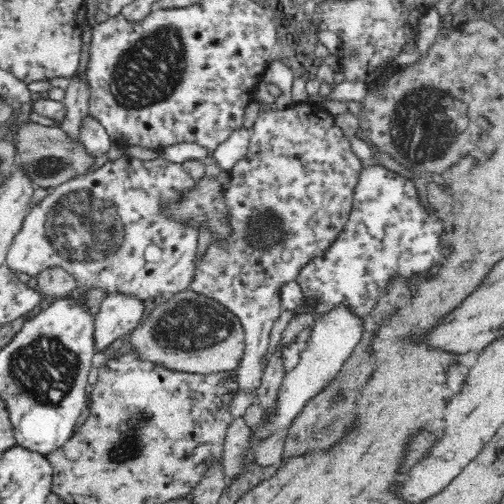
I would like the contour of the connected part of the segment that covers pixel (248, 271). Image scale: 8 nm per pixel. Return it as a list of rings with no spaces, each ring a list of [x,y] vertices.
[[[300,102],[286,110],[268,112],[262,106],[248,142],[246,158],[232,166],[232,180],[222,194],[226,204],[226,224],[232,234],[226,240],[212,236],[214,240],[206,254],[194,262],[194,276],[188,286],[190,290],[230,308],[244,326],[246,354],[236,370],[240,392],[252,392],[260,386],[260,376],[266,368],[264,358],[268,354],[270,330],[284,310],[282,286],[294,282],[310,260],[322,258],[322,254],[338,240],[354,208],[354,192],[364,170],[364,162],[352,152],[352,142],[348,142],[340,126],[336,126],[336,118],[320,104]]]

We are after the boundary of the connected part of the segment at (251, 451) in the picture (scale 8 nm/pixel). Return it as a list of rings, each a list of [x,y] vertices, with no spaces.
[[[342,300],[338,304],[334,304],[334,308],[330,308],[328,312],[324,312],[324,314],[320,314],[316,318],[312,334],[310,334],[310,340],[306,344],[302,344],[300,362],[294,368],[284,372],[284,378],[280,382],[278,396],[276,396],[276,406],[262,412],[264,420],[260,422],[260,426],[256,430],[248,428],[248,448],[242,454],[240,472],[236,476],[232,476],[228,480],[228,484],[232,480],[236,480],[238,476],[246,474],[248,466],[256,464],[256,450],[258,450],[258,446],[264,440],[268,440],[268,436],[284,436],[284,432],[292,426],[292,422],[306,408],[306,404],[310,404],[310,400],[314,400],[314,396],[318,396],[320,392],[324,392],[328,388],[328,382],[338,376],[338,372],[344,366],[344,362],[352,356],[354,348],[360,344],[362,332],[364,332],[362,324],[364,324],[364,316],[354,312],[352,306],[344,304]]]

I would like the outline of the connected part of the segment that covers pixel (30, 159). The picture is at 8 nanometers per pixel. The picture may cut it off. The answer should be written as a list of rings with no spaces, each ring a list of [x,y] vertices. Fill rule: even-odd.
[[[22,124],[16,132],[16,148],[18,148],[18,164],[26,168],[34,188],[56,188],[58,184],[70,182],[78,176],[86,176],[86,172],[94,166],[94,156],[86,152],[80,138],[72,138],[70,132],[56,128],[56,126],[42,126],[42,124]]]

